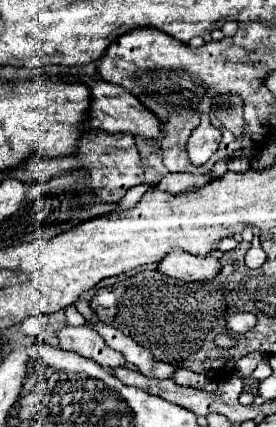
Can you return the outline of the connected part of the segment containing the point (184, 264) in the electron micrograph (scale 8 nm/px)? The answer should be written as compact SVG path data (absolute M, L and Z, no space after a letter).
M171 250L167 258L157 262L157 270L165 276L173 276L177 280L207 280L213 278L219 272L221 264L217 258L195 258L193 254L187 254L185 250Z

